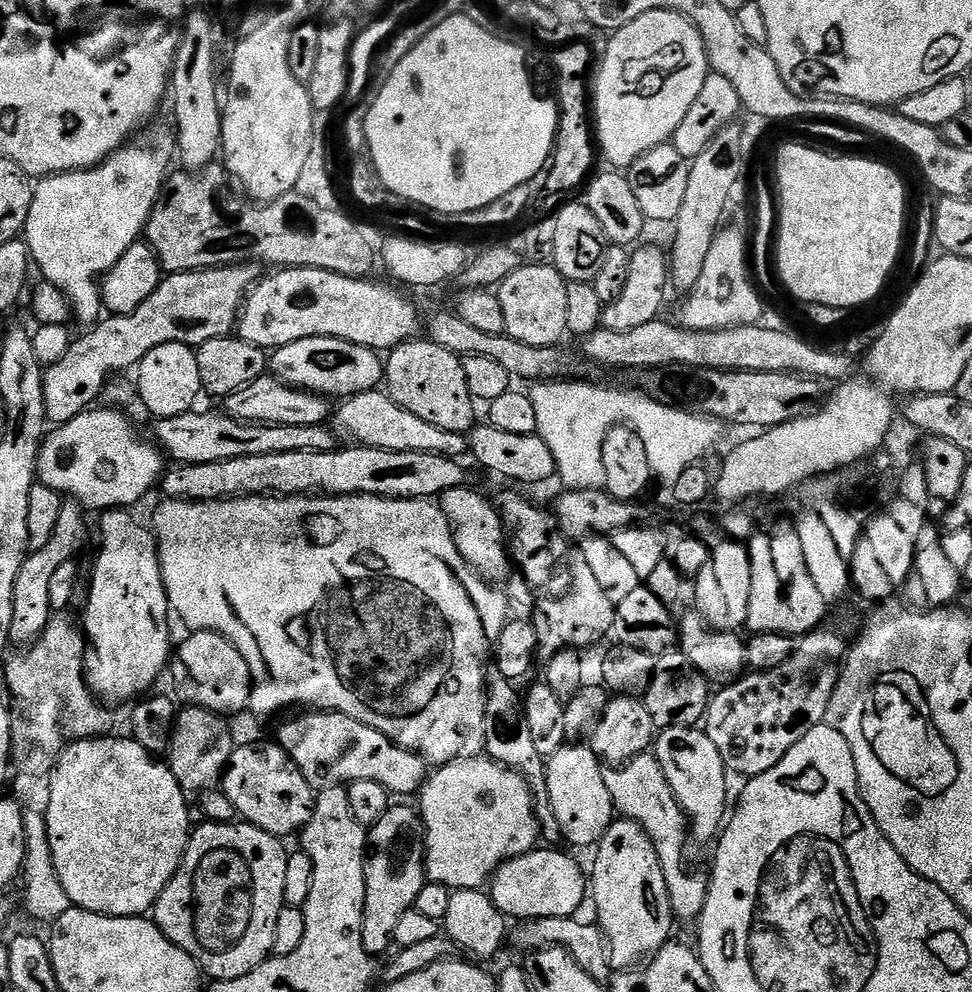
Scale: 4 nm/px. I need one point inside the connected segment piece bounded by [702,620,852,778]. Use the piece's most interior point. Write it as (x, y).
(754, 722)

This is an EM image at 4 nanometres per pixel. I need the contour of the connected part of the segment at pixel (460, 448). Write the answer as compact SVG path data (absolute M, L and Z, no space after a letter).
M387 391L363 392L357 396L347 397L341 404L344 405L335 409L330 420L333 433L341 441L391 452L425 452L453 458L464 458L469 455L468 436L465 433L442 430L442 426L434 426L430 422L425 422L423 418L418 418L418 414L402 410L402 406L398 406L398 402L394 402L394 398L388 395Z

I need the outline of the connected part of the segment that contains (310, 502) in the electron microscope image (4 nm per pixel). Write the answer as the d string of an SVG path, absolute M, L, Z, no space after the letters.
M309 494L307 496L238 496L230 500L182 500L179 498L168 498L165 504L156 512L156 548L160 551L160 569L166 586L169 609L188 627L192 632L216 632L225 636L230 643L246 658L246 666L250 666L252 675L252 697L248 703L250 712L256 716L272 716L283 708L292 708L295 704L301 704L304 710L319 710L321 712L341 712L350 718L358 718L366 726L386 734L398 746L408 748L424 757L429 765L439 766L450 764L455 760L474 758L484 752L486 742L486 692L484 682L490 667L490 657L494 652L494 642L500 637L500 632L510 619L508 613L508 600L499 592L499 587L493 586L489 581L483 580L476 575L468 563L462 558L458 546L452 537L452 531L448 525L448 519L442 514L439 503L427 500L387 500L385 496L325 496L323 494Z

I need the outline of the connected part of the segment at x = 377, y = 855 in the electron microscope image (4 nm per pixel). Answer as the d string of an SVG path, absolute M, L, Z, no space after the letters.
M400 802L388 808L373 828L366 832L366 855L364 857L364 877L366 878L366 902L362 922L362 946L374 958L380 958L387 948L393 947L394 930L406 910L416 907L418 890L426 882L424 875L424 822L415 807L407 808Z

